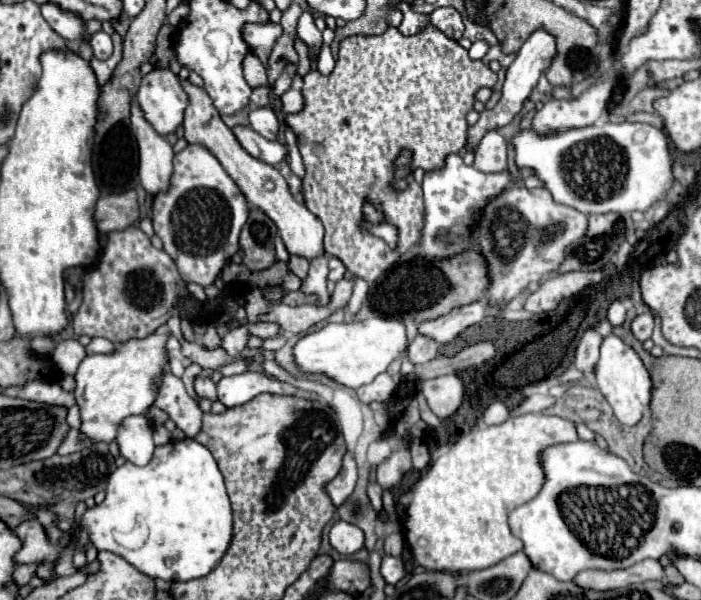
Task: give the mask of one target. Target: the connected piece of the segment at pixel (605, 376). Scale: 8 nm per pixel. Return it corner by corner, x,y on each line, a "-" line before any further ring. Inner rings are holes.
616,334
606,336
600,346
600,360
596,364
596,384
604,394
604,398
608,400
608,404
612,406
616,418
626,426
638,424
644,412
650,410
650,400
652,400
650,372
646,370
642,358

